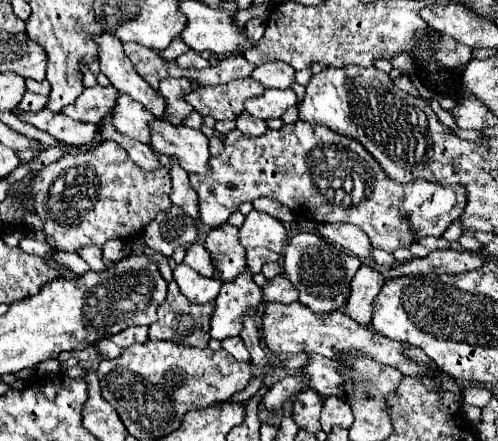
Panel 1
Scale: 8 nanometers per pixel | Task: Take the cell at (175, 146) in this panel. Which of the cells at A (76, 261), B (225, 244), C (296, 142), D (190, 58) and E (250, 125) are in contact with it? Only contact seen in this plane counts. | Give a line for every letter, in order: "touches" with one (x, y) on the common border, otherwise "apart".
A: apart
B: apart
C: touches (203, 173)
D: apart
E: apart

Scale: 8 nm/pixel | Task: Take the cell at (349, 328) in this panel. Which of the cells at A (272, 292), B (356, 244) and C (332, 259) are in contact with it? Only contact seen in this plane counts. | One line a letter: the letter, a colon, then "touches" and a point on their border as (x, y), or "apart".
A: touches (282, 302)
B: apart
C: touches (314, 310)

